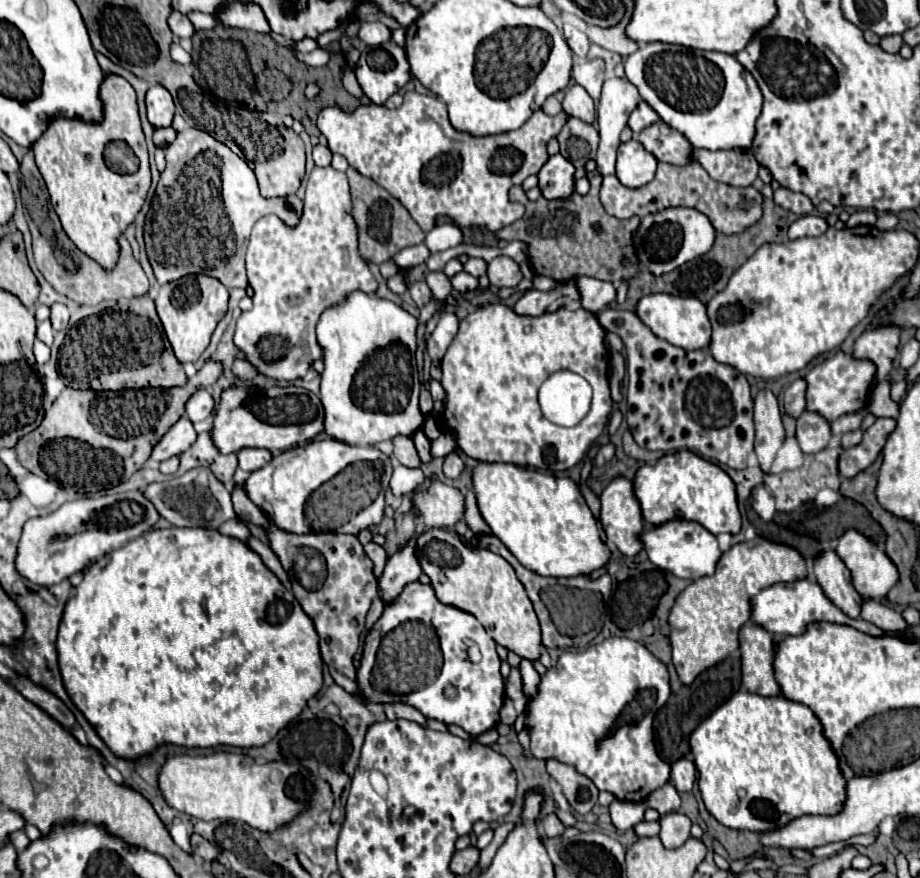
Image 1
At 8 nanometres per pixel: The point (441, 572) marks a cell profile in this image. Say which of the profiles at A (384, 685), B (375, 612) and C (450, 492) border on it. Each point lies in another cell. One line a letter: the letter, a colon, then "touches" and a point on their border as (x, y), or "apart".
A: touches (464, 611)
B: apart
C: touches (437, 527)

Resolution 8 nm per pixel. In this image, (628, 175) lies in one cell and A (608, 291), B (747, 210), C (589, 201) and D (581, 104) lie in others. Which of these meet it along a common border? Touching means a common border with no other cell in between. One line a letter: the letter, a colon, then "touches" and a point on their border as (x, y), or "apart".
A: apart
B: touches (637, 187)
C: apart
D: apart

